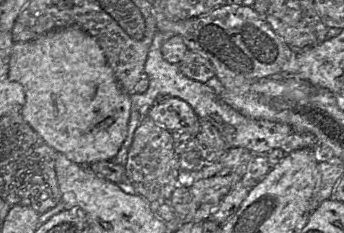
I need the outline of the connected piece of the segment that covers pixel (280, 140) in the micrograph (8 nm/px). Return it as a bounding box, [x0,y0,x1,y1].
[130,31,316,154]

